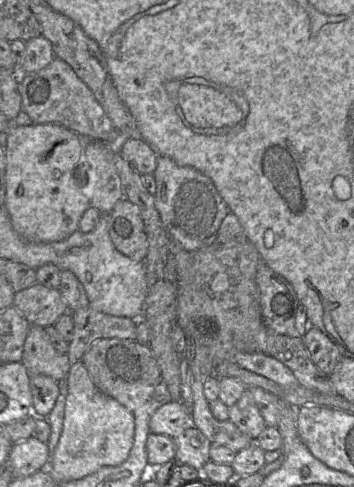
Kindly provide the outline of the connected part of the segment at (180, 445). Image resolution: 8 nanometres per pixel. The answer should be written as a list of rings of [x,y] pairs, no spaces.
[[[194,425],[188,426],[179,436],[173,438],[176,445],[176,460],[182,465],[188,465],[202,471],[210,460],[210,441]]]

